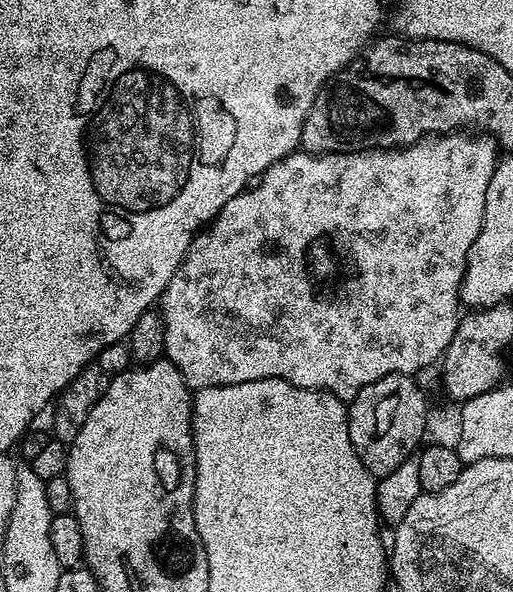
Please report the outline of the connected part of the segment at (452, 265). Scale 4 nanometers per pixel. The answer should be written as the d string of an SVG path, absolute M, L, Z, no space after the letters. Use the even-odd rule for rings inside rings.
M463 131L453 133L444 133L442 135L432 135L424 137L416 145L408 145L397 149L369 149L361 153L305 153L296 151L290 153L287 157L282 157L277 163L270 165L263 173L263 176L254 182L253 187L239 193L221 211L202 231L196 233L195 237L189 243L189 251L183 256L183 262L179 265L178 271L169 279L169 287L165 287L161 298L161 312L163 322L165 323L165 347L163 348L166 360L173 362L179 369L179 373L185 379L187 388L192 391L198 391L205 387L217 387L218 385L232 385L233 383L249 383L257 379L281 379L298 389L318 389L332 393L334 397L339 398L344 403L349 403L369 383L377 383L390 373L410 373L419 375L422 369L427 369L431 364L438 362L443 356L443 352L449 347L453 335L459 326L461 316L461 302L459 299L459 285L465 275L467 266L467 256L481 231L481 223L485 215L485 191L489 191L489 179L493 179L493 171L497 164L497 142L490 135L468 135Z

